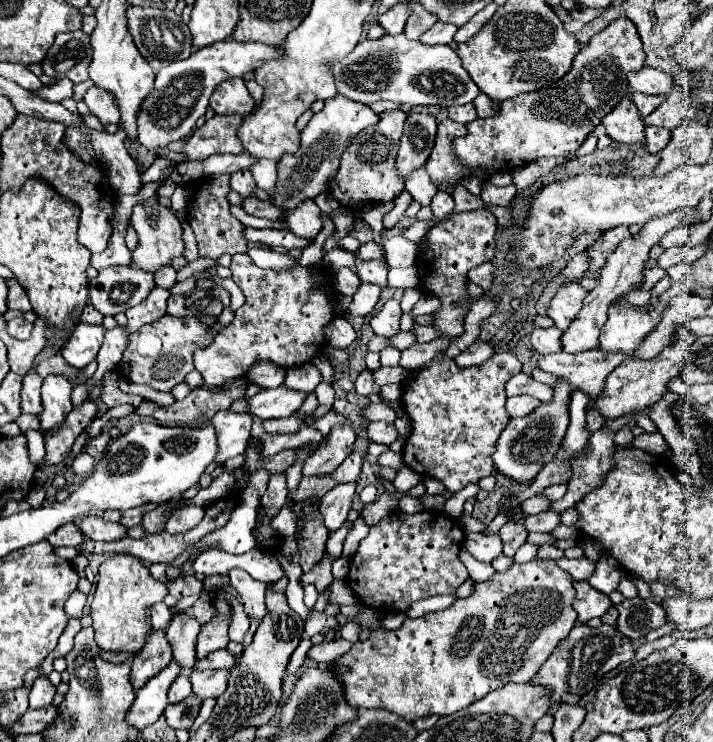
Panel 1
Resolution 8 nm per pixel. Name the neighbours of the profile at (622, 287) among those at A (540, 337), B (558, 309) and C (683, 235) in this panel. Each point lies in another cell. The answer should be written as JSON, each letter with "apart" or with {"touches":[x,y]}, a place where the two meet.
{"A":{"touches":[560,341]},"B":{"touches":[577,315]},"C":{"touches":[665,234]}}

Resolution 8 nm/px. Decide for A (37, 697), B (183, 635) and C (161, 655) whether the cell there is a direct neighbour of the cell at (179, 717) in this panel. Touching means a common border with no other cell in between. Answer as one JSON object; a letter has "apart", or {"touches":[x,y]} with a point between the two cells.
{"A":"apart","B":"apart","C":"apart"}

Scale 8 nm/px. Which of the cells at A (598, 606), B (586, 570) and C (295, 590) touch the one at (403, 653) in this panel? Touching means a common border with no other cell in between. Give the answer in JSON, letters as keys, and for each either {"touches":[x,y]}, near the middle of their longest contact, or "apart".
{"A":{"touches":[573,599]},"B":{"touches":[564,570]},"C":"apart"}

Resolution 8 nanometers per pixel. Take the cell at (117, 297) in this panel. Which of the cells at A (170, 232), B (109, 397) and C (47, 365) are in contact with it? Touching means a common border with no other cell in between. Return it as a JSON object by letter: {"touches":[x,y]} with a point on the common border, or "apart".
{"A":{"touches":[143,269]},"B":"apart","C":"apart"}

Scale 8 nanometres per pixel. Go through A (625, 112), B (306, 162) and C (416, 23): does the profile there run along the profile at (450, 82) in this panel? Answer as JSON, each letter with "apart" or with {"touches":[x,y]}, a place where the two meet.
{"A":"apart","B":{"touches":[354,100]},"C":{"touches":[409,38]}}

